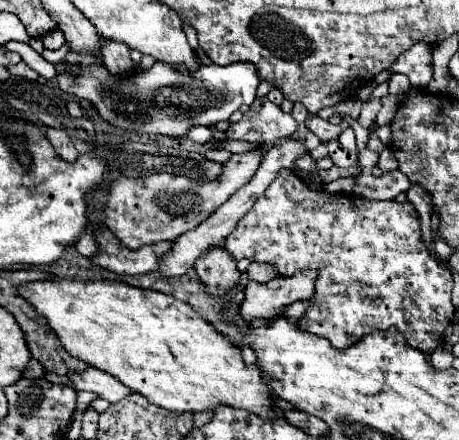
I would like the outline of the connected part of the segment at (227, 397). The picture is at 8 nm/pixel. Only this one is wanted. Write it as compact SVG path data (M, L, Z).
M59 280L59 282L29 282L29 284L23 284L19 288L19 294L29 302L33 304L49 322L49 328L59 336L61 344L65 346L65 350L69 350L71 356L87 362L89 366L93 368L99 368L103 372L109 372L111 376L115 376L117 380L121 380L125 386L129 386L131 390L143 394L149 402L165 408L165 410L171 410L171 412L205 412L205 410L211 410L215 412L217 406L225 404L225 406L233 406L233 408L243 408L251 414L257 414L259 418L263 420L269 420L273 414L275 414L275 404L273 404L273 392L267 388L267 384L263 384L263 374L261 374L261 368L255 364L253 366L247 366L243 362L243 356L241 356L241 348L237 348L235 344L231 344L229 340L225 340L225 336L221 332L215 330L213 324L209 324L205 318L201 318L189 304L173 298L173 296L167 296L167 294L161 294L161 292L153 292L153 290L141 290L141 288L135 288L135 286L129 286L129 284L123 284L123 282L117 282L117 280L99 280L99 282L81 282L81 280Z

